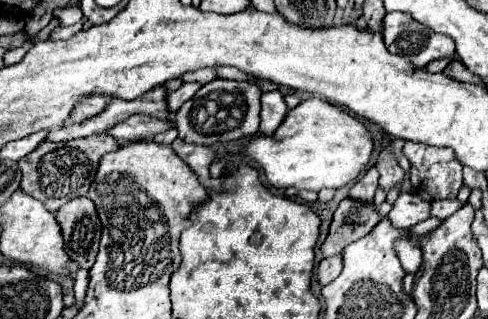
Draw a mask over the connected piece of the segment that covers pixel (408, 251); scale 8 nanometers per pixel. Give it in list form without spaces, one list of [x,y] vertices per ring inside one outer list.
[[[399,240],[395,244],[397,252],[399,252],[399,258],[401,258],[401,264],[403,264],[403,270],[407,274],[415,274],[423,262],[423,256],[421,256],[421,250],[417,246],[413,246],[409,240]]]

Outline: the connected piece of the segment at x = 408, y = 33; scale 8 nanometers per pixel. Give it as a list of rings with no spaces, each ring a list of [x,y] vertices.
[[[387,12],[383,18],[383,40],[391,54],[405,56],[415,68],[423,68],[429,62],[455,52],[455,44],[449,36],[417,24],[403,12]]]

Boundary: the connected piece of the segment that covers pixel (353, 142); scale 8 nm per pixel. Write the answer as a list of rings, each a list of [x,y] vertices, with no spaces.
[[[319,98],[303,100],[297,108],[289,110],[283,124],[275,132],[275,138],[259,136],[249,142],[243,156],[253,164],[259,164],[265,178],[275,188],[297,190],[321,190],[341,188],[353,182],[361,172],[369,170],[369,160],[375,150],[373,134],[355,116],[339,106],[333,106]]]

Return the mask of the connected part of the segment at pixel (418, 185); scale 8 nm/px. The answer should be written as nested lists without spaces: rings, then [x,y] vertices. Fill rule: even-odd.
[[[405,142],[403,154],[411,162],[411,186],[413,192],[419,194],[423,200],[433,202],[433,200],[443,200],[443,198],[455,198],[457,190],[463,186],[463,164],[455,158],[455,152],[451,148],[435,148],[419,142]]]

